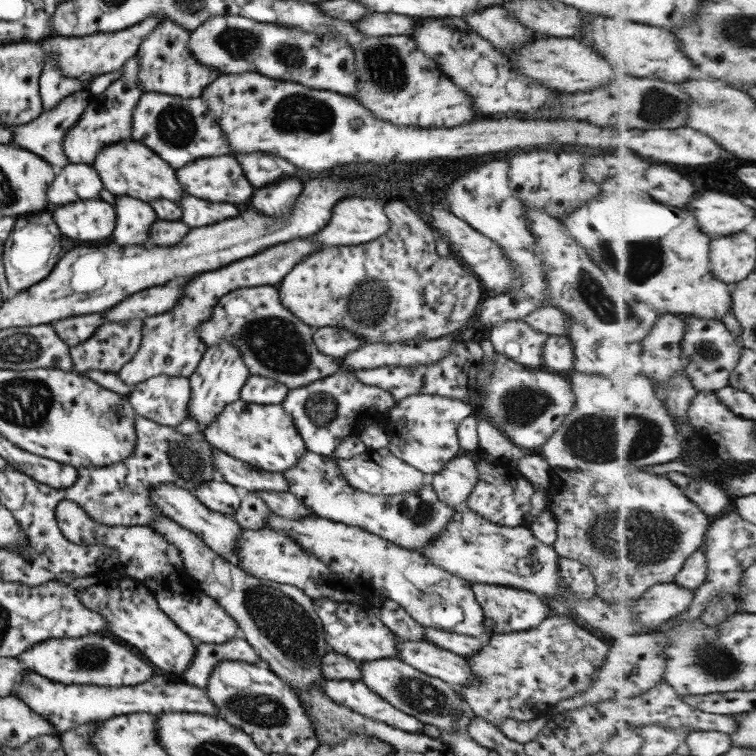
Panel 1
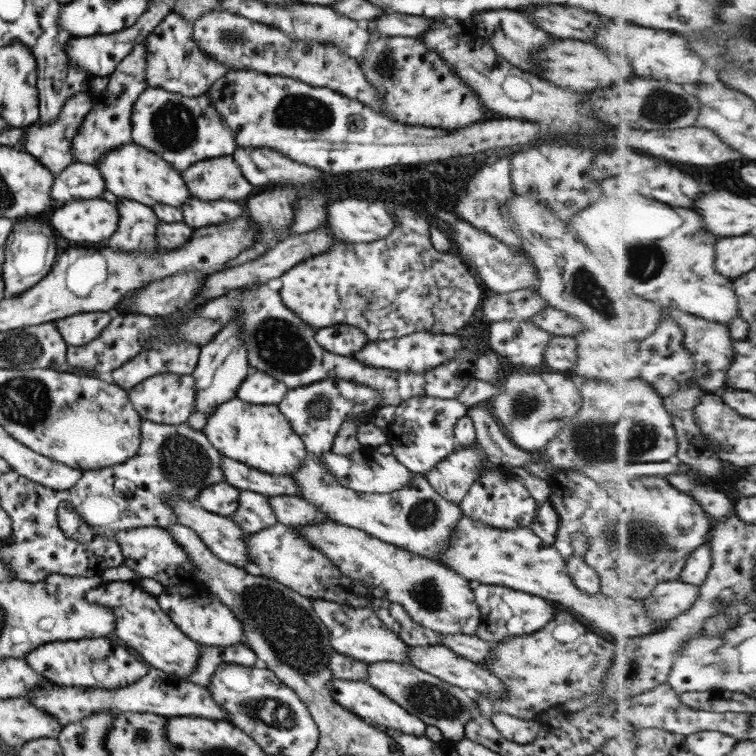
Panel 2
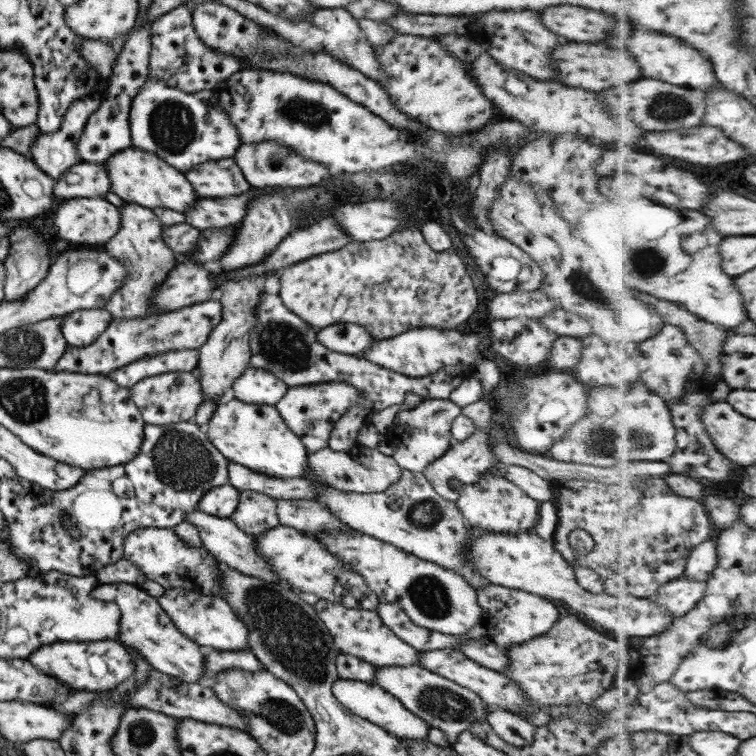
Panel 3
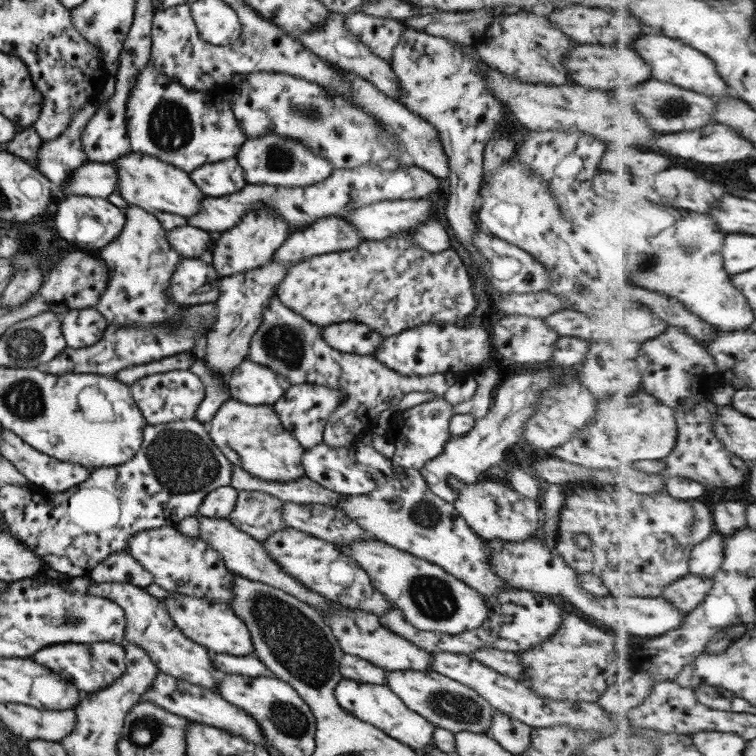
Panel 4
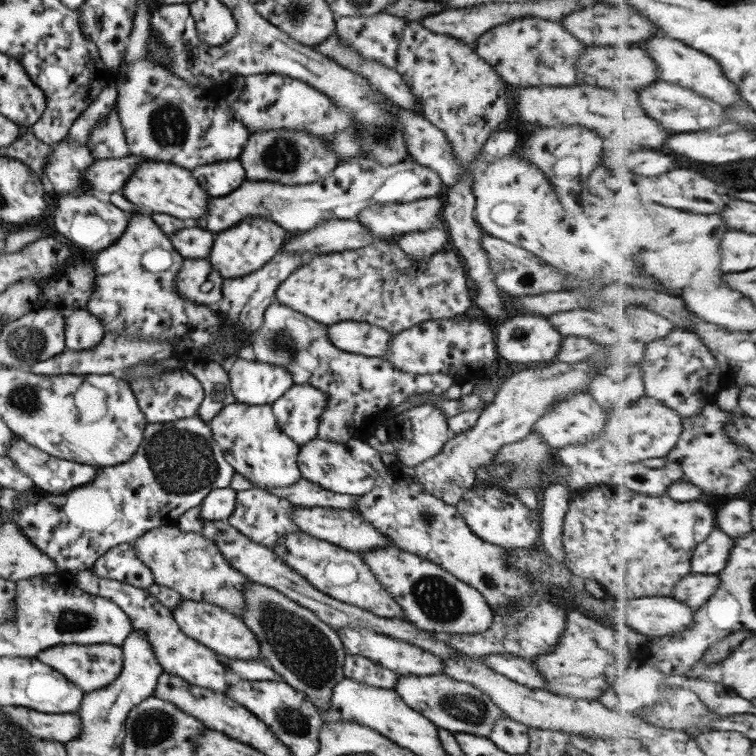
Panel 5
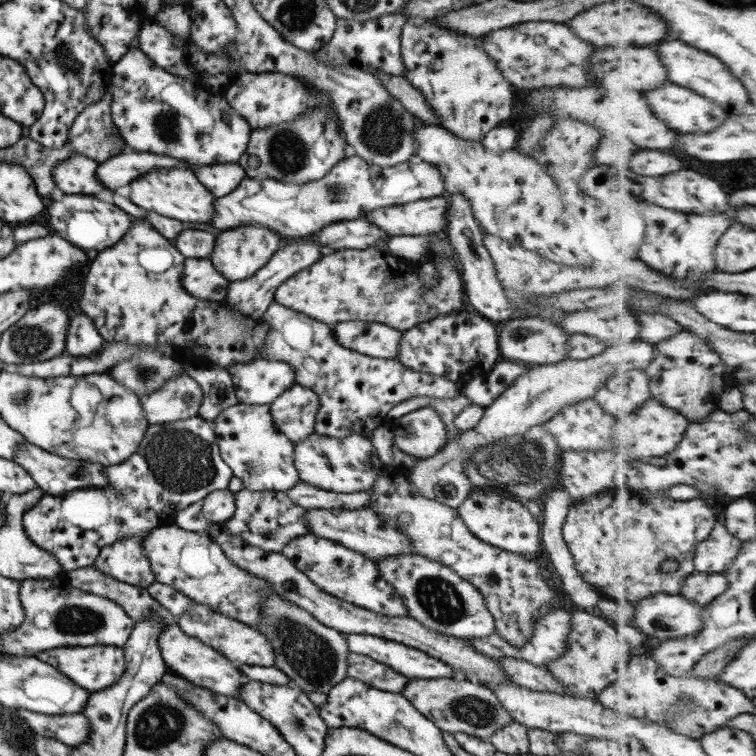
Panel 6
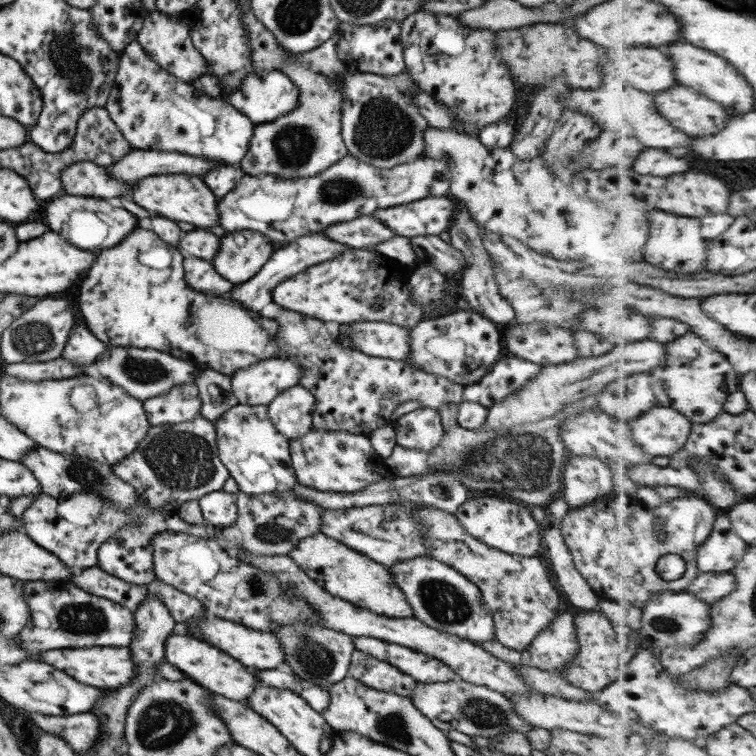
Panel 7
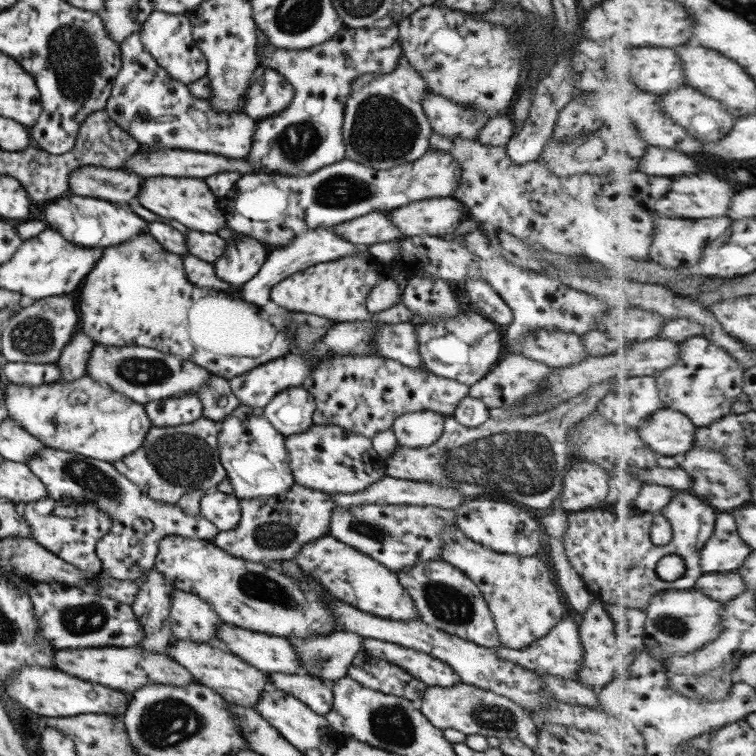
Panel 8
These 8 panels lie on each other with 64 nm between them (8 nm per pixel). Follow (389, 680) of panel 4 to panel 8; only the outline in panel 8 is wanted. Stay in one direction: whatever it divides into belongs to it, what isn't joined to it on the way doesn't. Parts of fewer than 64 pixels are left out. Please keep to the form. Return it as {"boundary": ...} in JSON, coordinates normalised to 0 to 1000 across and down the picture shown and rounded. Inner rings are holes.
{"boundary":[[[604,902],[602,907],[594,910],[565,906],[560,923],[550,934],[557,944],[581,966],[598,963],[616,974],[632,971],[660,979],[680,978],[698,987],[704,993],[708,992],[712,964],[705,959],[697,940],[652,914],[639,913],[612,902]]]}

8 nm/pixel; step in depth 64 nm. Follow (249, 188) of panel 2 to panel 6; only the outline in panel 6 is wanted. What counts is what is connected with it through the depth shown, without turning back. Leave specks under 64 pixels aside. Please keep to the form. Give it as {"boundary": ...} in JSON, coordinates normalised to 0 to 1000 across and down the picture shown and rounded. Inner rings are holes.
{"boundary":[[[280,217],[261,220],[255,224],[258,235],[282,259],[298,259],[316,243],[323,226],[313,217]]]}

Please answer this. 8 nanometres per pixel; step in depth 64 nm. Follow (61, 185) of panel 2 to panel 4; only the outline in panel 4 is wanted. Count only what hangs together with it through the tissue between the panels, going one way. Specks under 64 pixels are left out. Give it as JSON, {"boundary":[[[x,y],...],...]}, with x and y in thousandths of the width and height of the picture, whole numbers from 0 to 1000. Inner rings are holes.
{"boundary":[[[120,214],[110,217],[97,225],[89,243],[81,246],[81,251],[94,258],[115,258],[140,262],[153,251],[155,226],[152,218],[146,214]]]}

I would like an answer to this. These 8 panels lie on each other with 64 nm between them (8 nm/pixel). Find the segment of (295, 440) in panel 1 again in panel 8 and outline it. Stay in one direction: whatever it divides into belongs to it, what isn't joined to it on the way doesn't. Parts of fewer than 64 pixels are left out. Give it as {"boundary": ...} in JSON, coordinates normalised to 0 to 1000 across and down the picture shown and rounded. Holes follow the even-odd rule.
{"boundary":[[[316,536],[290,558],[287,574],[290,610],[307,647],[316,660],[361,659],[376,653],[390,639],[385,628],[376,577],[351,556],[347,540]]]}

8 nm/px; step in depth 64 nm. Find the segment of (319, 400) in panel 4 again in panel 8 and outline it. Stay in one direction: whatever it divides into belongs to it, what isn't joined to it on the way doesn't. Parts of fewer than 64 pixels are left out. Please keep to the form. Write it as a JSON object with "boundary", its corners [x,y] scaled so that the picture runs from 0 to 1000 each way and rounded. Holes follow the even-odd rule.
{"boundary":[[[398,511],[368,519],[347,540],[351,556],[376,578],[403,570],[413,561],[414,525]]]}

